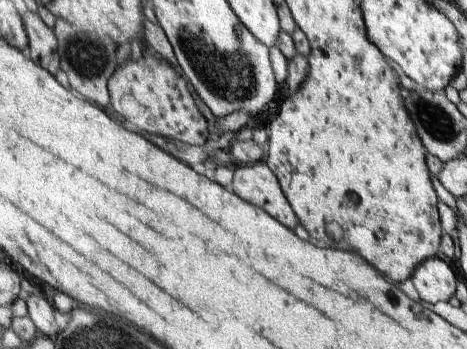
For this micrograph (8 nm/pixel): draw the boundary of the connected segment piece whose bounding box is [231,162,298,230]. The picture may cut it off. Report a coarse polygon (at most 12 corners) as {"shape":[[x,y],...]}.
{"shape":[[267,163],[241,166],[232,188],[284,226],[298,224]]}

